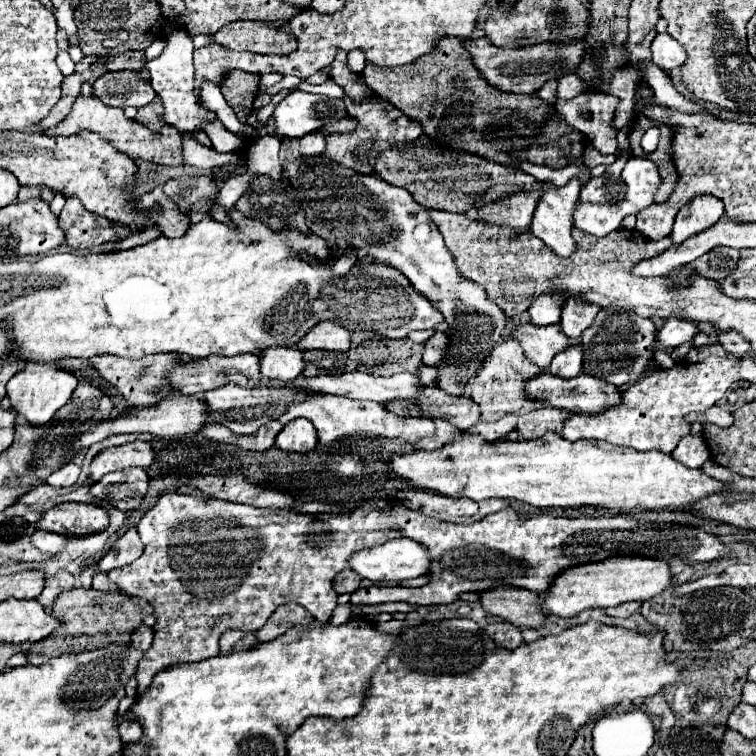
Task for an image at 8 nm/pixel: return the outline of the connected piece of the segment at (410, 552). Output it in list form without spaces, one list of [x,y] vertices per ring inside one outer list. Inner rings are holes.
[[[407,538],[389,540],[375,548],[365,548],[349,558],[349,568],[367,580],[401,582],[427,574],[427,550]]]

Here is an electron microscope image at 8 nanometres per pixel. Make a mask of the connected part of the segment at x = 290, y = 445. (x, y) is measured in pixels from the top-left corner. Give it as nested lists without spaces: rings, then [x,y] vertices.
[[[295,418],[283,426],[275,446],[285,452],[309,452],[317,446],[315,426],[307,418]]]

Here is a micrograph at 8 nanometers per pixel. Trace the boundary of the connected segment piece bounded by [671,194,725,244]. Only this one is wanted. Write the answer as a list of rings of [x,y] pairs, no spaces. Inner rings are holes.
[[[701,194],[695,196],[687,206],[683,206],[675,218],[675,226],[671,232],[673,244],[679,244],[687,240],[689,236],[695,236],[703,230],[707,230],[711,224],[719,222],[719,218],[725,214],[725,206],[719,198]]]

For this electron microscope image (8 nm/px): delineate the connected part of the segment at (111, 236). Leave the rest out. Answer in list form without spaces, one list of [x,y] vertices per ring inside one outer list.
[[[67,198],[67,204],[59,216],[59,226],[65,232],[67,246],[79,250],[93,248],[103,242],[113,242],[117,238],[111,220],[87,212],[75,198]]]

